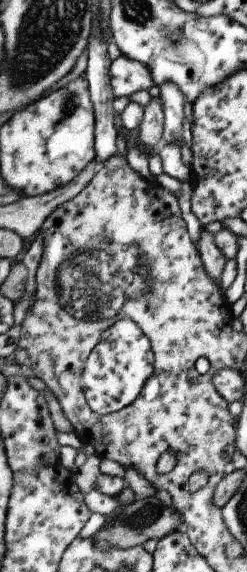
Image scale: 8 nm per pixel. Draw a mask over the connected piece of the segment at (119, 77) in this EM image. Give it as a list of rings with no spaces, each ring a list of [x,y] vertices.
[[[124,54],[111,61],[110,71],[115,97],[130,97],[138,91],[148,91],[155,85],[148,67]]]

